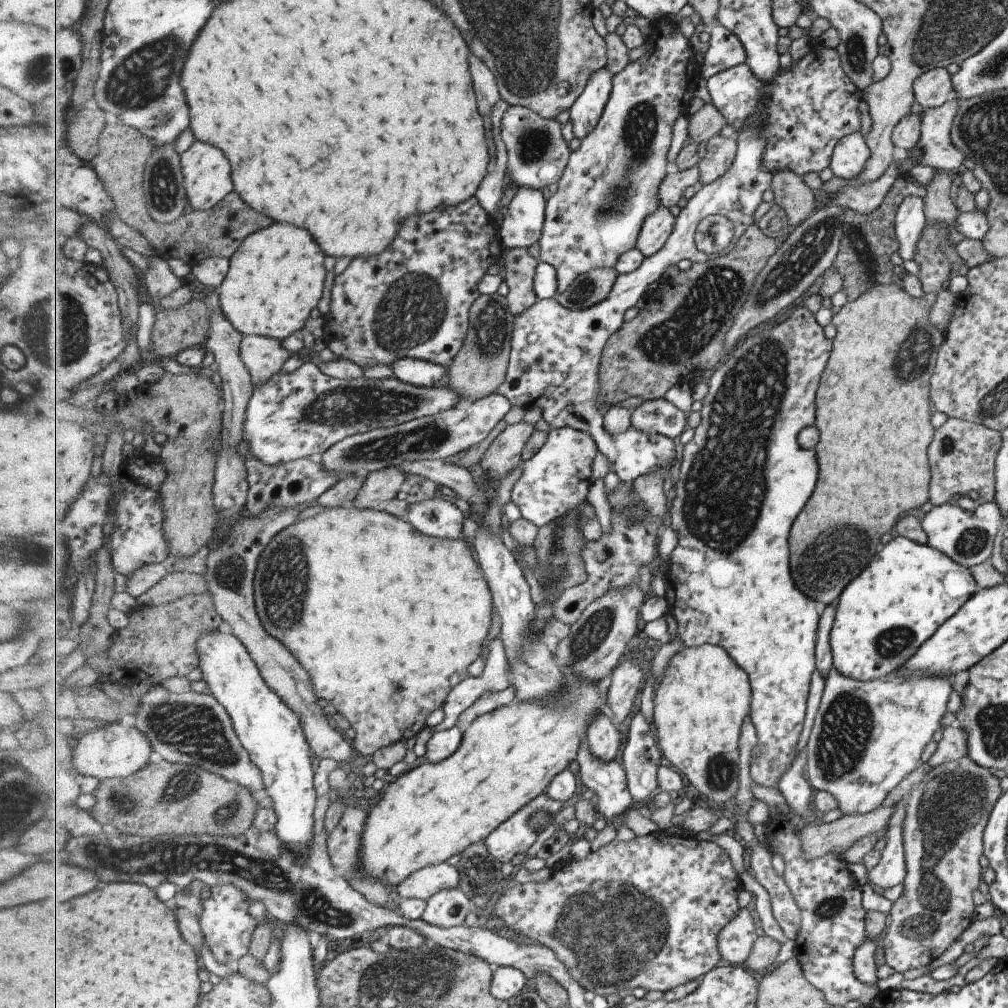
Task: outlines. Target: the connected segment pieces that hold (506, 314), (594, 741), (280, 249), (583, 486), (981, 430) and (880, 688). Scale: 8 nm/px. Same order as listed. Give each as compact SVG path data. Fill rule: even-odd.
M497 292L480 296L471 315L469 340L450 366L447 381L460 392L460 396L464 396L464 400L480 401L498 392L507 380L513 356L516 317L510 310L509 296Z
M600 714L592 722L587 738L596 758L604 762L612 762L620 756L624 734L618 730L618 724L614 724L605 714Z
M274 222L272 226L248 236L231 259L230 272L218 290L222 310L228 320L245 335L258 334L284 342L292 334L305 331L306 322L310 320L316 306L322 302L326 278L326 254L312 238L312 234L298 226Z
M574 427L551 431L541 452L525 462L523 473L512 490L512 500L522 516L543 527L580 508L588 498L594 481L594 462L600 453L597 439L586 431Z
M948 417L940 428L936 428L934 440L928 448L930 468L934 472L929 487L929 500L934 507L963 495L968 495L976 503L992 502L995 496L995 464L1000 446L1000 432L981 424Z
M830 668L811 738L808 744L808 782L816 791L830 792L836 798L843 816L868 814L881 806L904 778L920 763L926 744L942 726L948 700L954 692L952 677L922 676L922 674L895 675L891 678L858 682L842 676L836 668Z

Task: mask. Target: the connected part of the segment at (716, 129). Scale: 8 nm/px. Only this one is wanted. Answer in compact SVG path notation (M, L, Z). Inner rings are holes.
M712 103L705 104L689 119L689 136L691 144L707 143L718 136L728 125L718 108Z

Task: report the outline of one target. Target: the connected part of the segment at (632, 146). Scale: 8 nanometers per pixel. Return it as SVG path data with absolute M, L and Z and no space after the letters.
M662 18L652 26L652 34L644 44L648 52L614 77L614 90L600 124L572 153L559 189L547 204L548 220L539 244L541 258L557 268L559 294L564 294L578 276L590 270L616 267L623 254L637 248L646 220L662 206L660 188L673 170L668 156L674 144L674 128L680 116L692 108L703 69L696 64L695 43L688 40L679 23L672 18Z

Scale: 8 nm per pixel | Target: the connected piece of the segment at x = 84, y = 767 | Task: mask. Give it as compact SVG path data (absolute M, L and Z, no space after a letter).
M120 720L99 725L88 735L79 735L73 749L74 768L80 775L95 776L102 781L130 778L150 766L150 762L157 757L148 736L140 728L124 726Z

